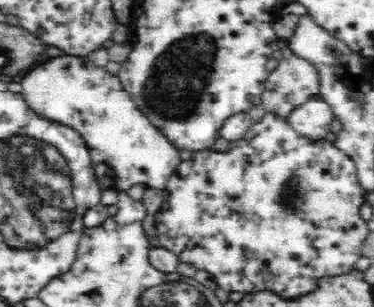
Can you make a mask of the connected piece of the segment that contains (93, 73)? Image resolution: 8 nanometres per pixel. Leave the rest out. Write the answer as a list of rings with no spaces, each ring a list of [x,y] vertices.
[[[65,53],[32,68],[20,81],[21,95],[28,107],[41,117],[68,123],[68,127],[80,131],[103,190],[113,188],[126,192],[132,185],[141,183],[164,191],[168,179],[181,164],[180,150],[136,109],[132,97],[122,89],[118,79],[105,67],[94,65],[85,57]]]

